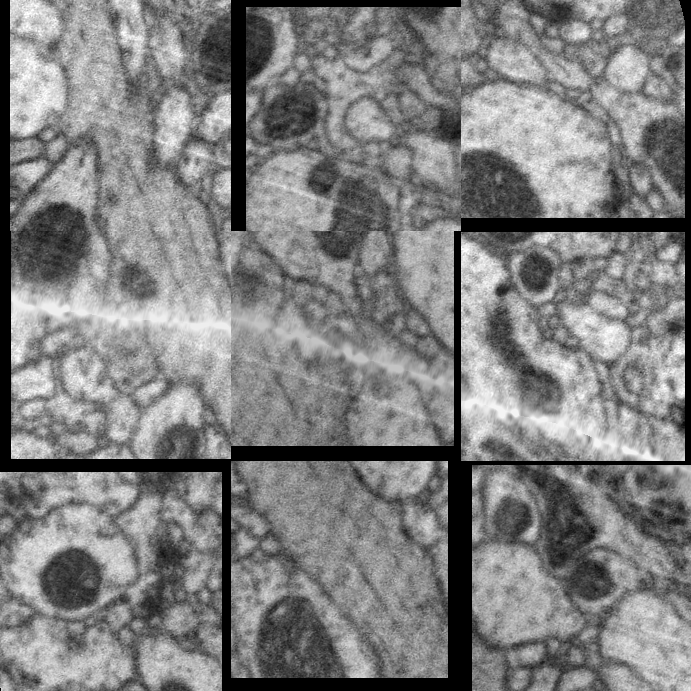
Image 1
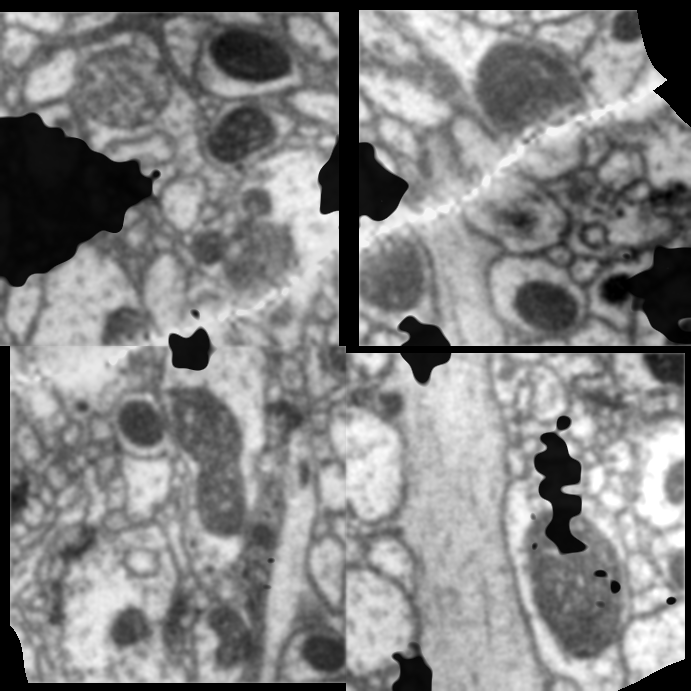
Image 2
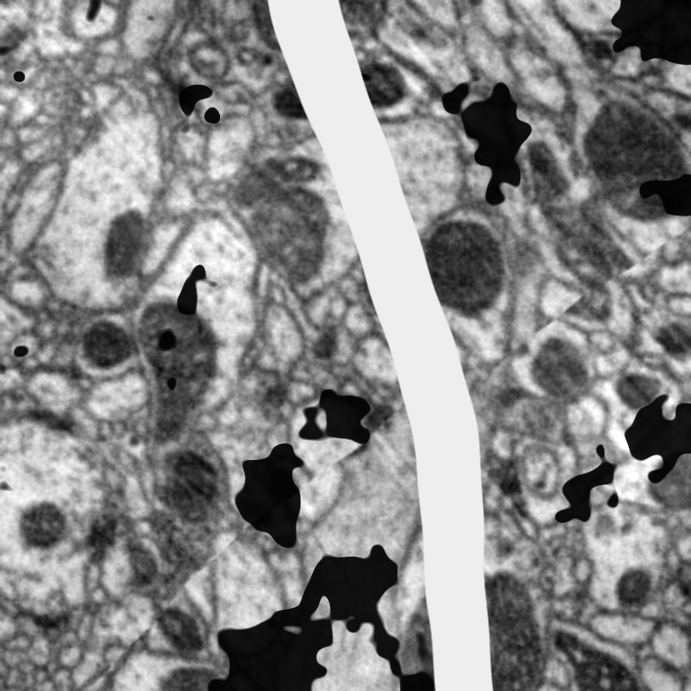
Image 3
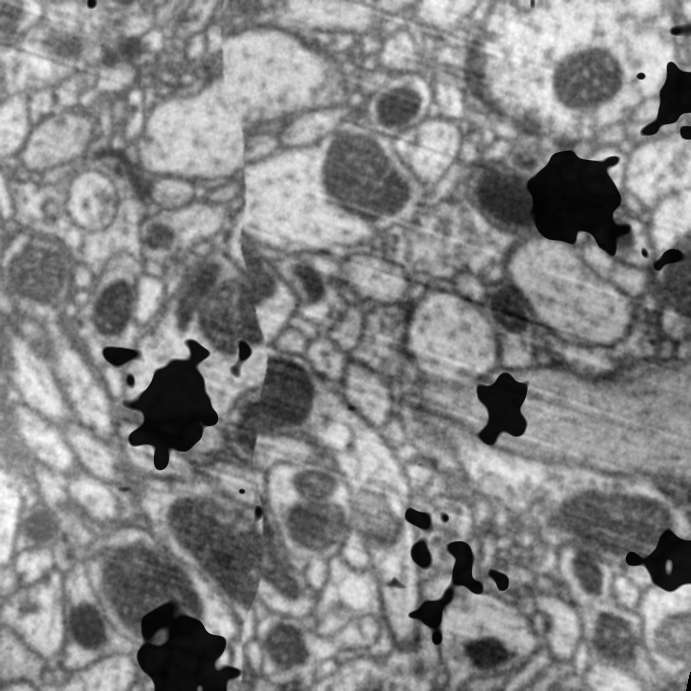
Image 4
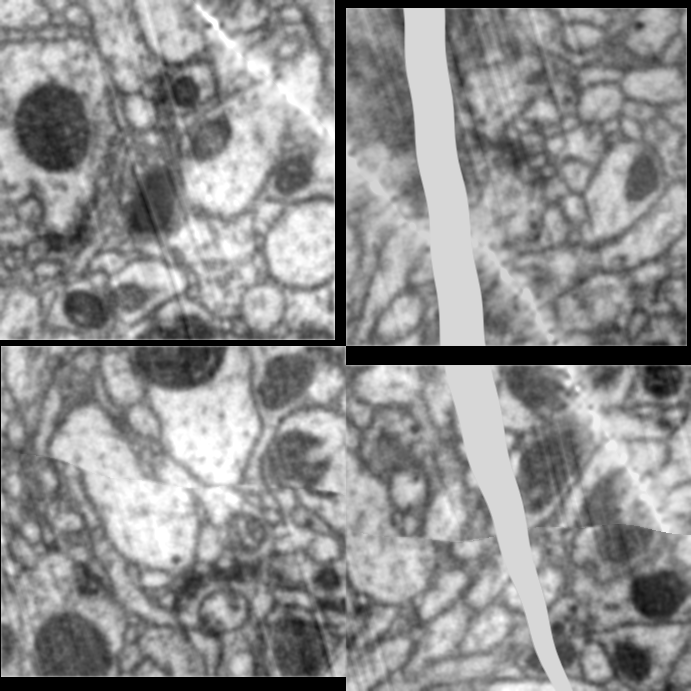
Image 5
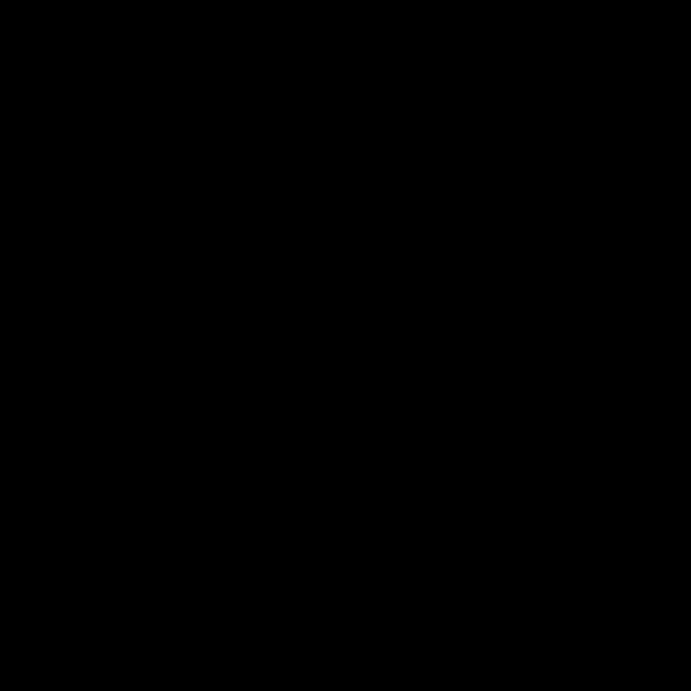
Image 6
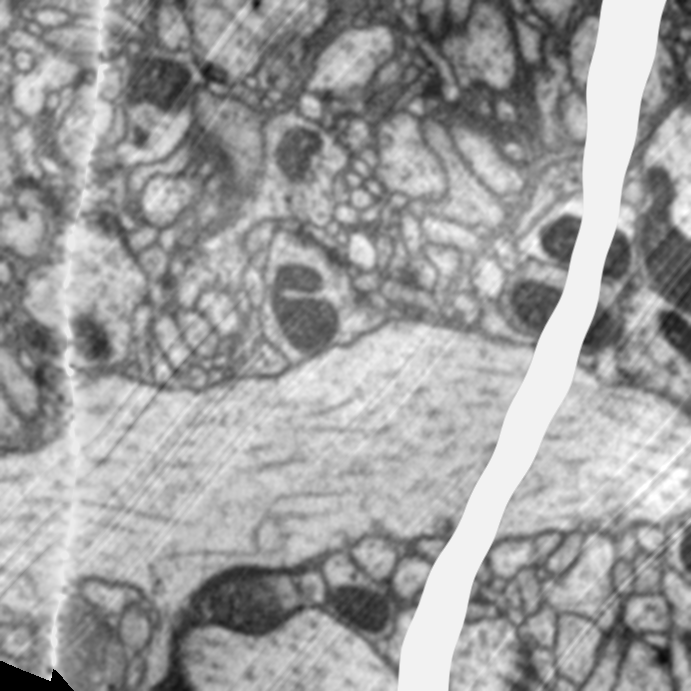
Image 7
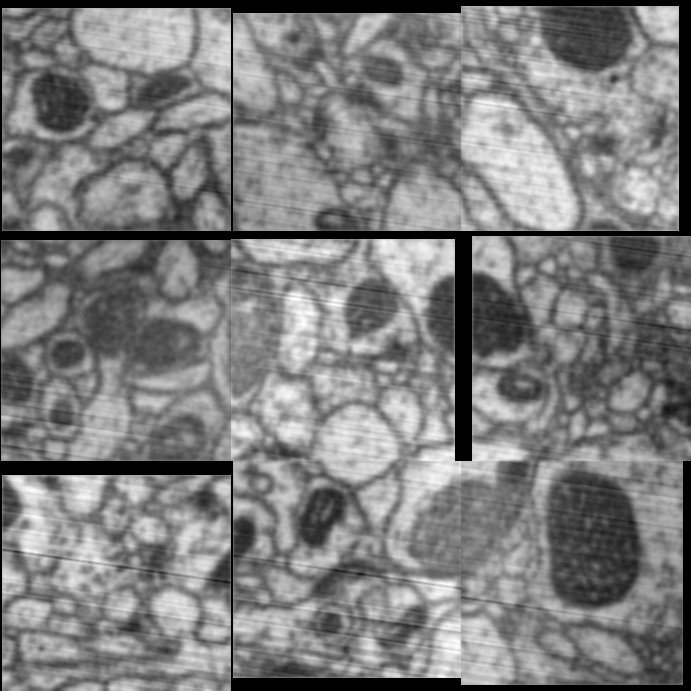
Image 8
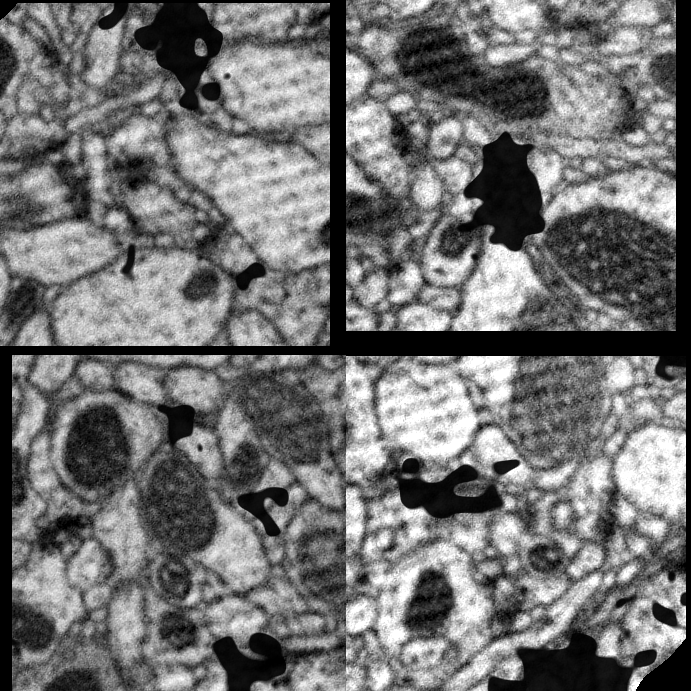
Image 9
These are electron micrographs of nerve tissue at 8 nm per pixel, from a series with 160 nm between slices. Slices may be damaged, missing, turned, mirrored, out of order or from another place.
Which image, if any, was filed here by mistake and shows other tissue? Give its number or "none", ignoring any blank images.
7

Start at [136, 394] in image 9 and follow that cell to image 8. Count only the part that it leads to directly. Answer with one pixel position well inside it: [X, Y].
[194, 170]

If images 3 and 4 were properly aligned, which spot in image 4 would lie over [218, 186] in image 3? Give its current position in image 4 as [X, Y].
[214, 229]

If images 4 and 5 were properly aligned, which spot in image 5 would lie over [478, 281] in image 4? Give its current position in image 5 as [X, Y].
[251, 221]

